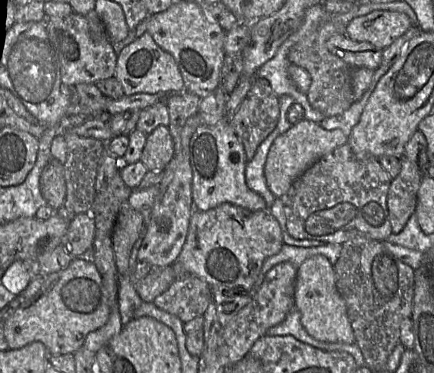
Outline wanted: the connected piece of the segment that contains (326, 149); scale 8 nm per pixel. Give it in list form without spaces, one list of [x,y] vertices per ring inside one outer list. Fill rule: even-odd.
[[[310,120],[293,124],[276,138],[269,150],[264,169],[268,188],[276,198],[282,197],[307,169],[334,149],[347,144],[348,138],[340,129],[329,131]]]

